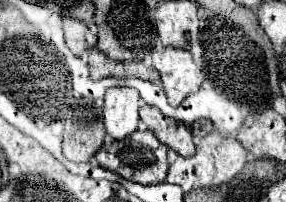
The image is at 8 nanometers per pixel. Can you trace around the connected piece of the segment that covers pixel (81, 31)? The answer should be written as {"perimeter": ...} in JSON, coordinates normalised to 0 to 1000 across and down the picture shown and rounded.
{"perimeter":[[[224,94],[224,183],[231,183],[231,223],[259,272],[294,272],[308,243],[322,243],[336,223],[336,153],[308,124],[294,124],[287,104],[266,94]]]}

